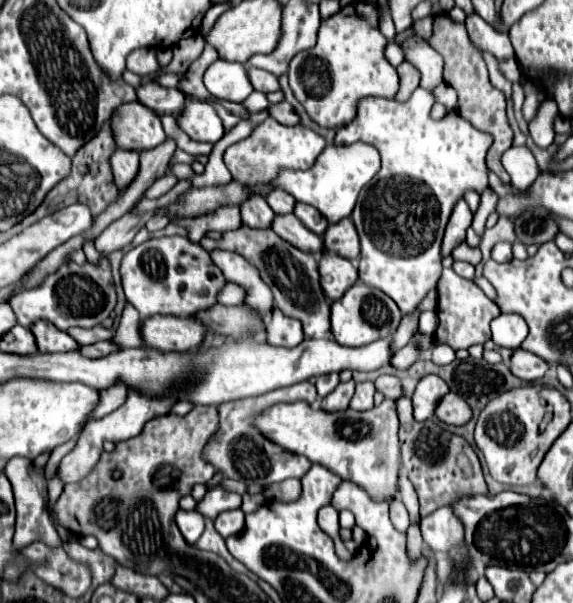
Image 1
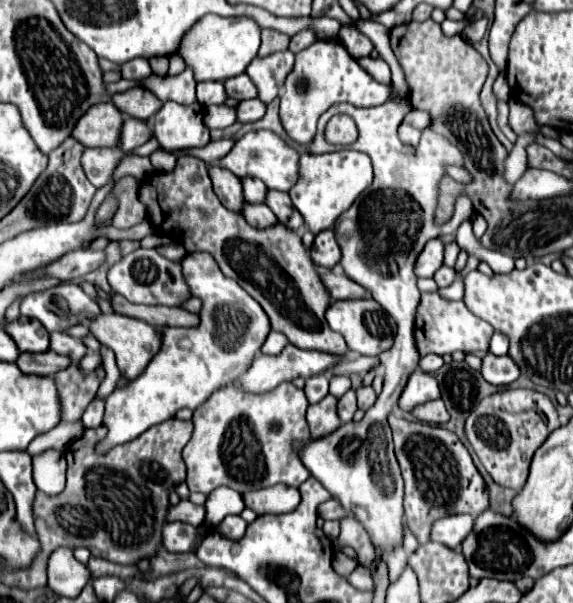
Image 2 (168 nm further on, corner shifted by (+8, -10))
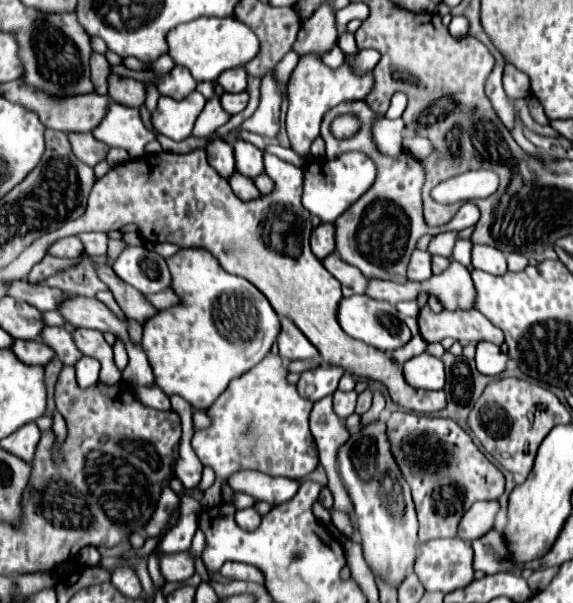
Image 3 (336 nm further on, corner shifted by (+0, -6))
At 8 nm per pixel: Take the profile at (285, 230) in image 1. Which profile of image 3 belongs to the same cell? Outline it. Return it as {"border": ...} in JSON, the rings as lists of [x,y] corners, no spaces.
{"border":[[[240,173],[232,175],[232,181],[228,181],[228,183],[230,183],[232,191],[234,191],[242,201],[252,201],[252,199],[260,199],[260,197],[262,197],[260,191],[258,191],[258,187],[254,185],[254,181],[252,181],[252,179],[244,179]]]}

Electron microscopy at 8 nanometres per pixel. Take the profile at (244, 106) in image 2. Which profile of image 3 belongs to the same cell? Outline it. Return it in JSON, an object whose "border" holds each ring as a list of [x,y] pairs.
{"border":[[[224,93],[220,97],[220,101],[222,101],[222,107],[230,115],[236,115],[236,113],[240,113],[240,111],[246,109],[246,105],[248,105],[248,93]]]}

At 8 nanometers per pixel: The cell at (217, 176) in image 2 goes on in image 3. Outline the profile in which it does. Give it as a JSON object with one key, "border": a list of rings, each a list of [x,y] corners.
{"border":[[[214,139],[206,147],[206,153],[208,153],[208,163],[220,173],[220,177],[230,179],[236,173],[236,159],[234,159],[232,145],[228,145],[220,139]]]}

